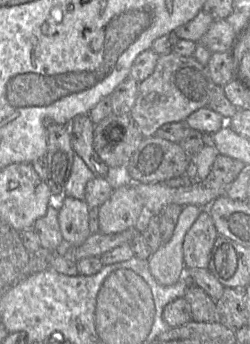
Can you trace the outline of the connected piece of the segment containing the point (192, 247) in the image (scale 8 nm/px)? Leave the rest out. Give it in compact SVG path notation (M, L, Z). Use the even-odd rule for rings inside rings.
M202 208L183 240L186 269L207 268L209 253L218 235L208 208Z

